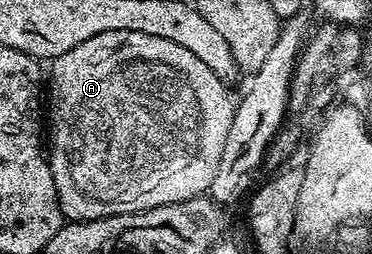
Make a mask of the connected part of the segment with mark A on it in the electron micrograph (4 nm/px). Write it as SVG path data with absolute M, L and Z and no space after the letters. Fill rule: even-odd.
M112 31L101 32L90 40L77 44L72 52L53 59L48 70L48 161L52 180L56 184L56 196L60 200L63 215L71 222L87 222L97 218L107 218L117 214L135 214L141 210L151 210L157 206L167 206L173 202L183 202L189 198L201 198L215 182L220 167L224 140L228 140L228 128L232 128L232 116L236 105L230 99L227 83L219 79L212 69L172 40L159 36L145 35L144 32Z

